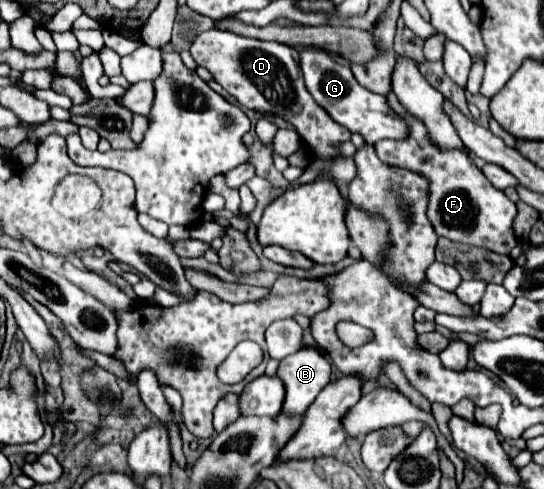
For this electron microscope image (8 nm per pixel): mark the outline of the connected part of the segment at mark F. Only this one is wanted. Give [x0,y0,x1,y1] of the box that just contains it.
[374,92,518,254]

